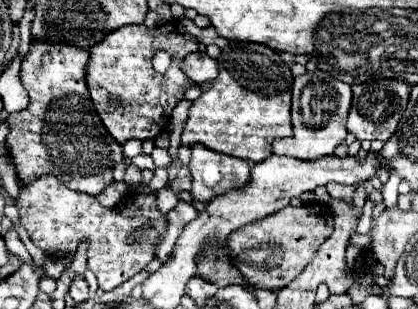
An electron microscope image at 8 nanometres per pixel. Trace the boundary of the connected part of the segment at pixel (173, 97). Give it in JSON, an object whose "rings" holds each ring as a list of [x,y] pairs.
{"rings":[[[145,25],[121,27],[89,49],[91,57],[85,73],[87,89],[95,111],[115,141],[155,139],[167,129],[173,107],[183,99],[185,89],[193,83],[179,69],[179,59],[173,59],[169,71],[161,75],[151,67],[151,57],[157,51],[193,53],[195,49],[197,41],[187,33],[181,35],[173,25],[159,25],[153,29]]]}

